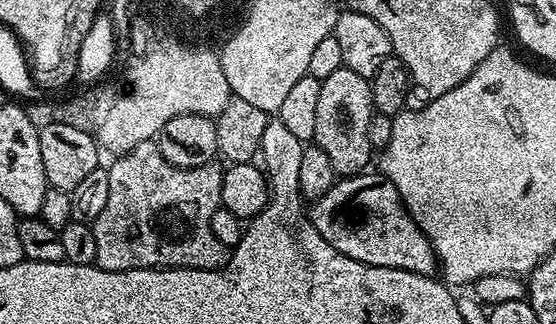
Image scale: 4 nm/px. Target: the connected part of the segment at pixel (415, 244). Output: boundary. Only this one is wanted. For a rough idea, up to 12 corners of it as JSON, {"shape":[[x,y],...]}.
{"shape":[[382,172],[339,177],[309,219],[337,251],[426,277],[437,258]]}

